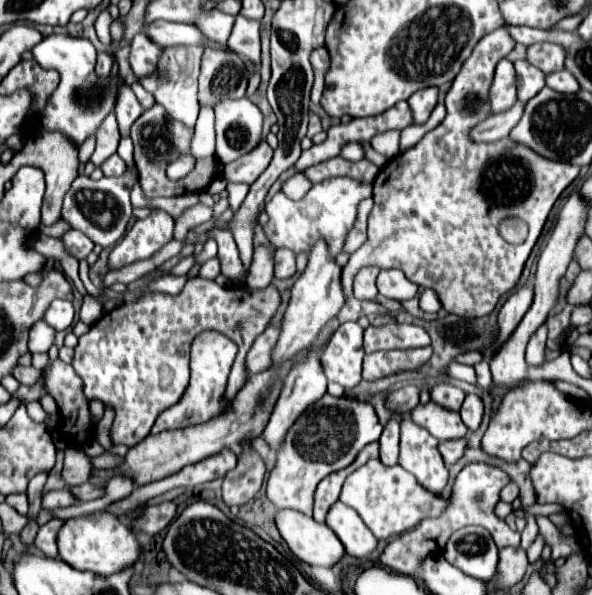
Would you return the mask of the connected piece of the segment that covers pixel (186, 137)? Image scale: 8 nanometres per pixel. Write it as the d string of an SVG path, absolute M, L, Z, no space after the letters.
M153 105L137 119L137 123L133 123L131 139L135 145L135 165L139 169L139 185L147 197L179 197L179 195L187 195L187 193L197 193L197 191L209 187L213 183L213 179L219 175L217 159L207 157L207 159L199 159L199 163L193 167L193 171L185 179L171 181L167 177L165 171L171 161L179 159L181 155L191 155L193 129L169 119L161 105Z

